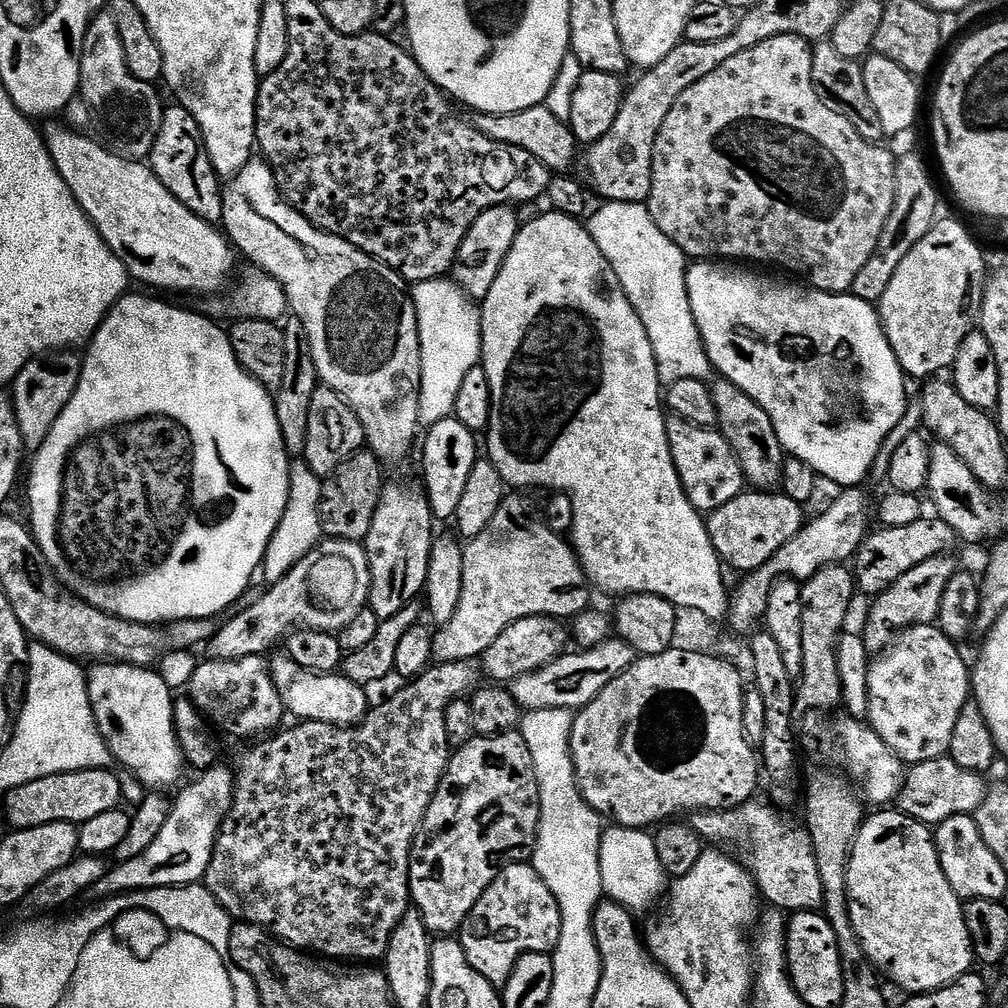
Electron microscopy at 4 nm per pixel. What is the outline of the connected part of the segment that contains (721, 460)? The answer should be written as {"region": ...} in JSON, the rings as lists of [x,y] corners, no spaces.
{"region":[[[672,418],[672,421],[669,419],[666,425],[668,446],[680,485],[697,512],[701,514],[713,512],[715,508],[720,508],[745,491],[746,481],[742,466],[719,430],[698,428],[679,418]]]}

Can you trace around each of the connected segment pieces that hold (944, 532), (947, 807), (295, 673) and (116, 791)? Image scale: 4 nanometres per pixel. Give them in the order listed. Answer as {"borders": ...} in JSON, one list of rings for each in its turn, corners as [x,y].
{"borders":[[[[921,516],[912,523],[902,527],[885,528],[881,527],[871,531],[864,537],[863,543],[857,549],[858,561],[866,568],[862,572],[862,578],[858,580],[868,596],[881,594],[891,583],[898,579],[902,573],[912,569],[933,556],[946,554],[953,551],[955,542],[958,542],[956,531],[953,530],[944,520],[937,516]]],[[[951,758],[923,760],[907,769],[904,787],[898,797],[899,811],[921,822],[942,822],[950,816],[966,816],[975,813],[986,795],[986,787],[975,771],[956,765]]],[[[287,654],[273,655],[270,660],[272,680],[278,694],[284,697],[287,711],[296,715],[297,721],[313,720],[323,724],[334,724],[338,728],[347,728],[360,724],[370,709],[370,701],[365,689],[343,674],[326,672],[305,672],[298,667]]],[[[87,768],[81,772],[63,772],[26,782],[3,797],[4,812],[13,829],[37,828],[43,824],[81,825],[98,814],[121,807],[120,780],[115,771]]]]}

